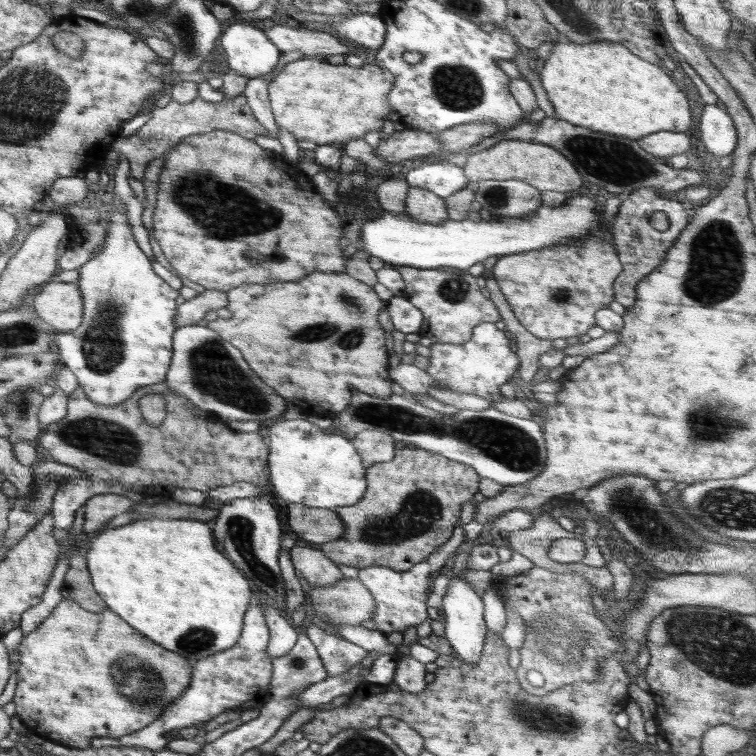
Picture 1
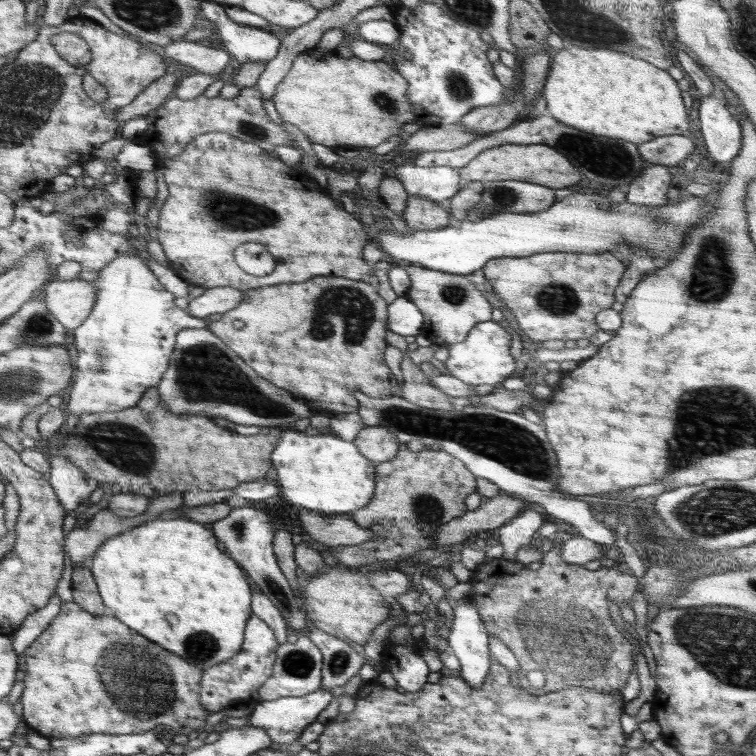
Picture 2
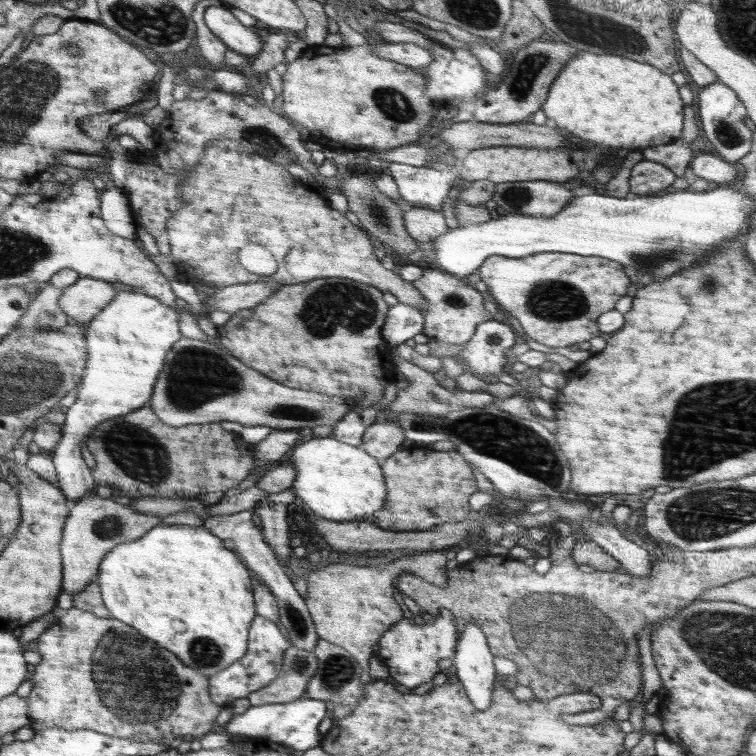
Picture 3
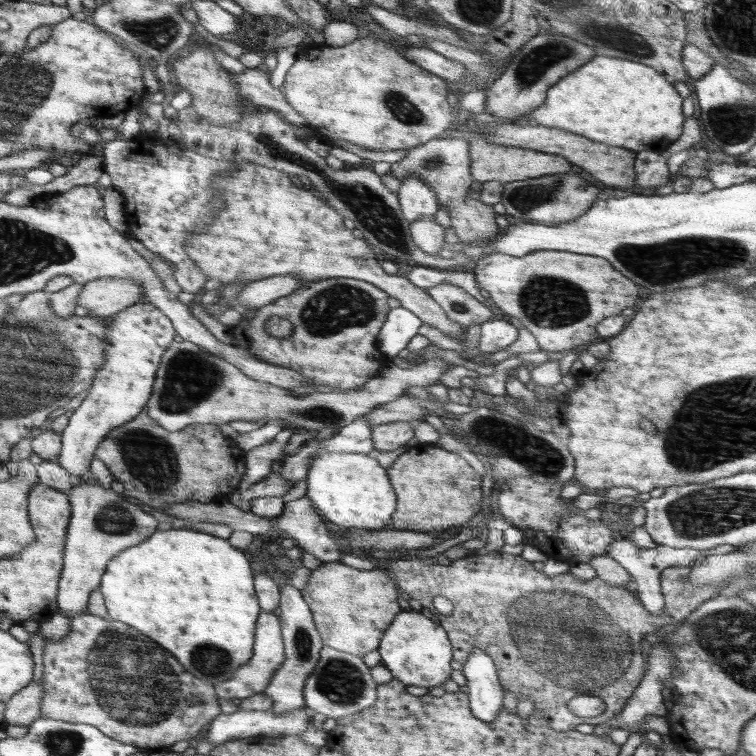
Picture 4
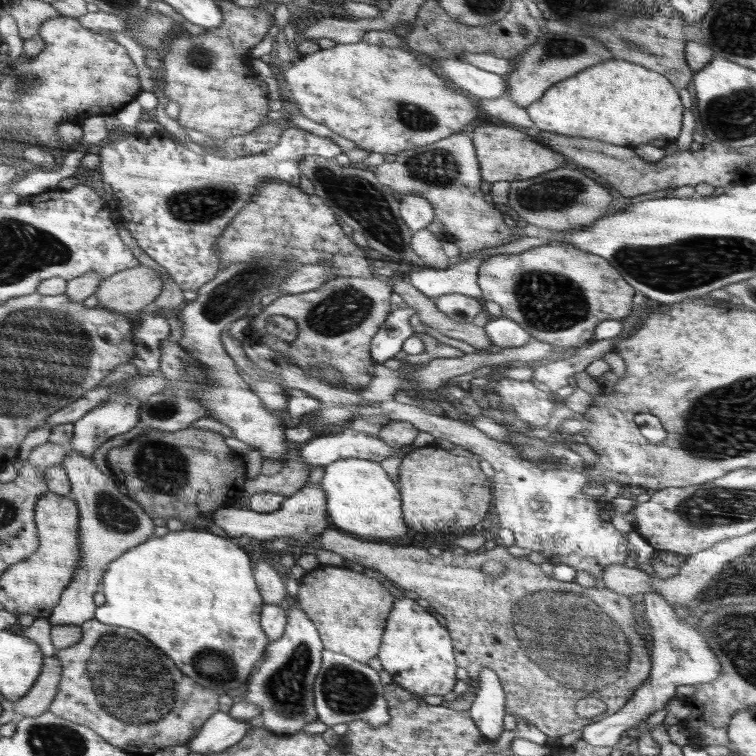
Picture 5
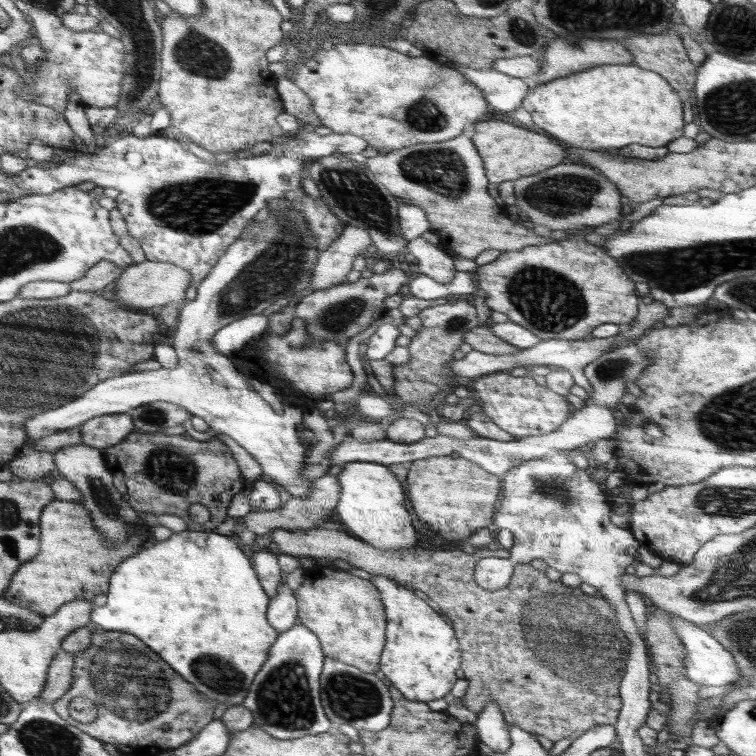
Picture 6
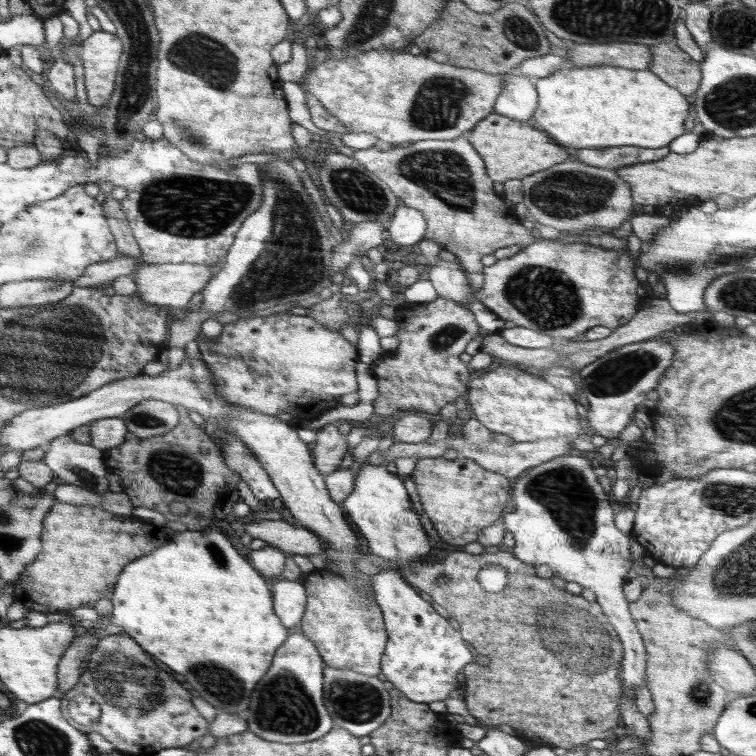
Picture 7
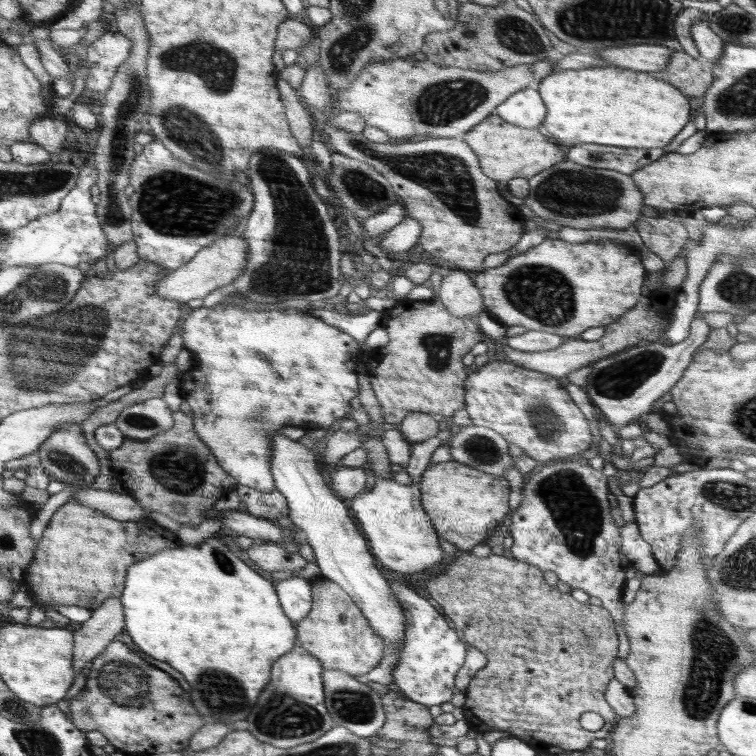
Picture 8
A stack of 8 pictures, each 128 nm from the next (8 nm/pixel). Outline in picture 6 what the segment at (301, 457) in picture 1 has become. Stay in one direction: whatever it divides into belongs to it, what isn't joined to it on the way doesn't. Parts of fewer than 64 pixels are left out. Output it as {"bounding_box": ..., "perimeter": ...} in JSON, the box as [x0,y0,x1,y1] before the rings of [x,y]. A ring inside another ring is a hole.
{"bounding_box":[334,462,416,549],"perimeter":[[[348,462],[337,475],[340,499],[334,516],[356,537],[378,549],[412,549],[416,546],[416,530],[406,508],[406,498],[399,482],[387,466],[375,462]]]}

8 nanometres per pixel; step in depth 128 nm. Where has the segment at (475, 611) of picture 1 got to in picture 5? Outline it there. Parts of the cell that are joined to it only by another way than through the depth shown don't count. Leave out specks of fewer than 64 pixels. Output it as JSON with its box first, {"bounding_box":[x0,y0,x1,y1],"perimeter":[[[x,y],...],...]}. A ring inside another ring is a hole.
{"bounding_box":[469,666,505,740],"perimeter":[[[483,666],[479,676],[479,689],[470,697],[473,700],[469,715],[479,731],[488,739],[496,740],[504,732],[505,692],[495,672]]]}

